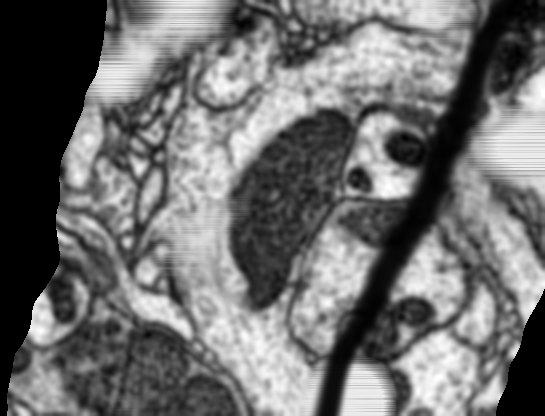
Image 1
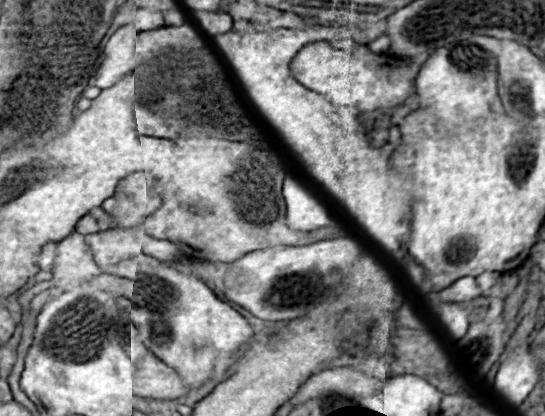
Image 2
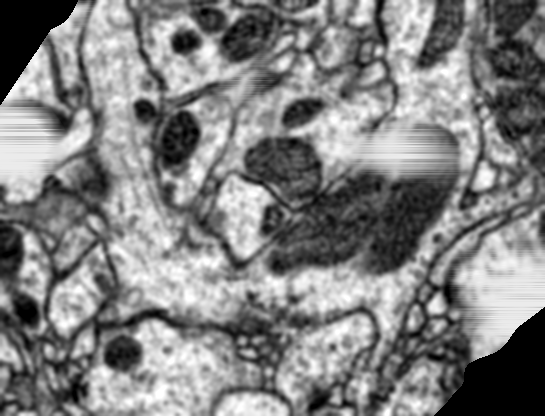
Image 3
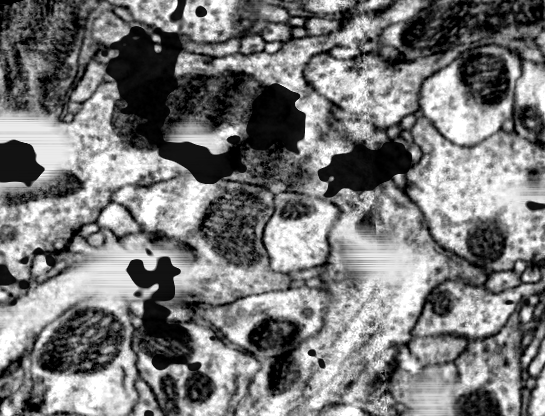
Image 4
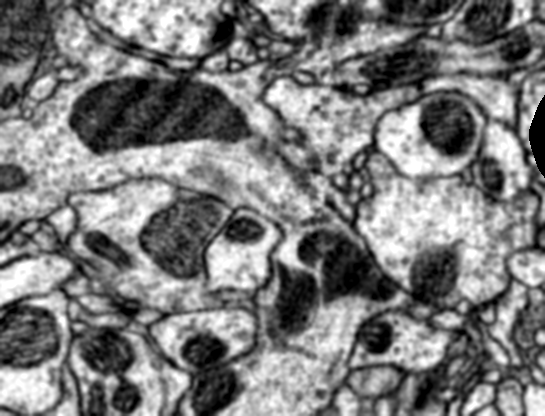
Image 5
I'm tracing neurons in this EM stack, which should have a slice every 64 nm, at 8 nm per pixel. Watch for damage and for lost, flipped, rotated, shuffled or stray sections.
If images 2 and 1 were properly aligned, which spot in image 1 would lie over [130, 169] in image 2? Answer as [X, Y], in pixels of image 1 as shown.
[282, 329]

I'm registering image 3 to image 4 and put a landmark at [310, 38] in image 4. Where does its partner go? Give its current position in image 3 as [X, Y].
[396, 339]

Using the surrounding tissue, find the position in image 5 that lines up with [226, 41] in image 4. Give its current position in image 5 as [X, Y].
[194, 54]

